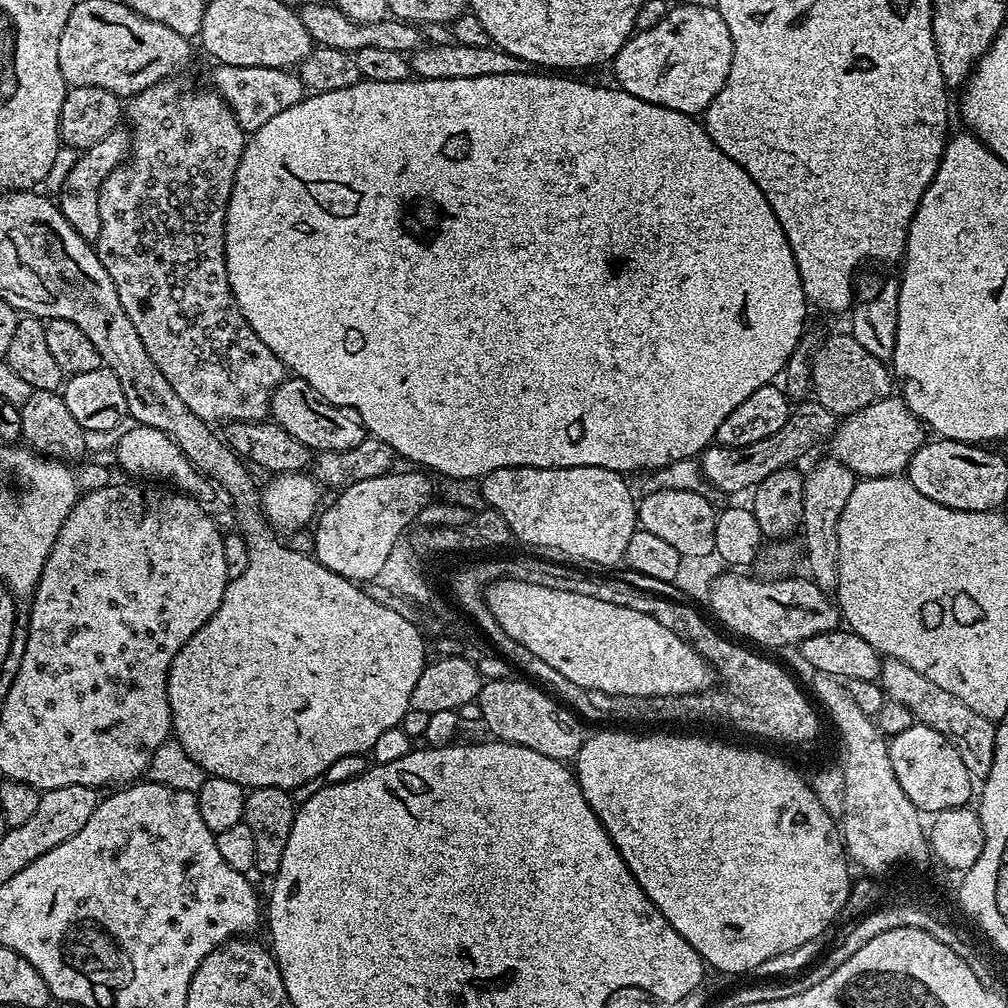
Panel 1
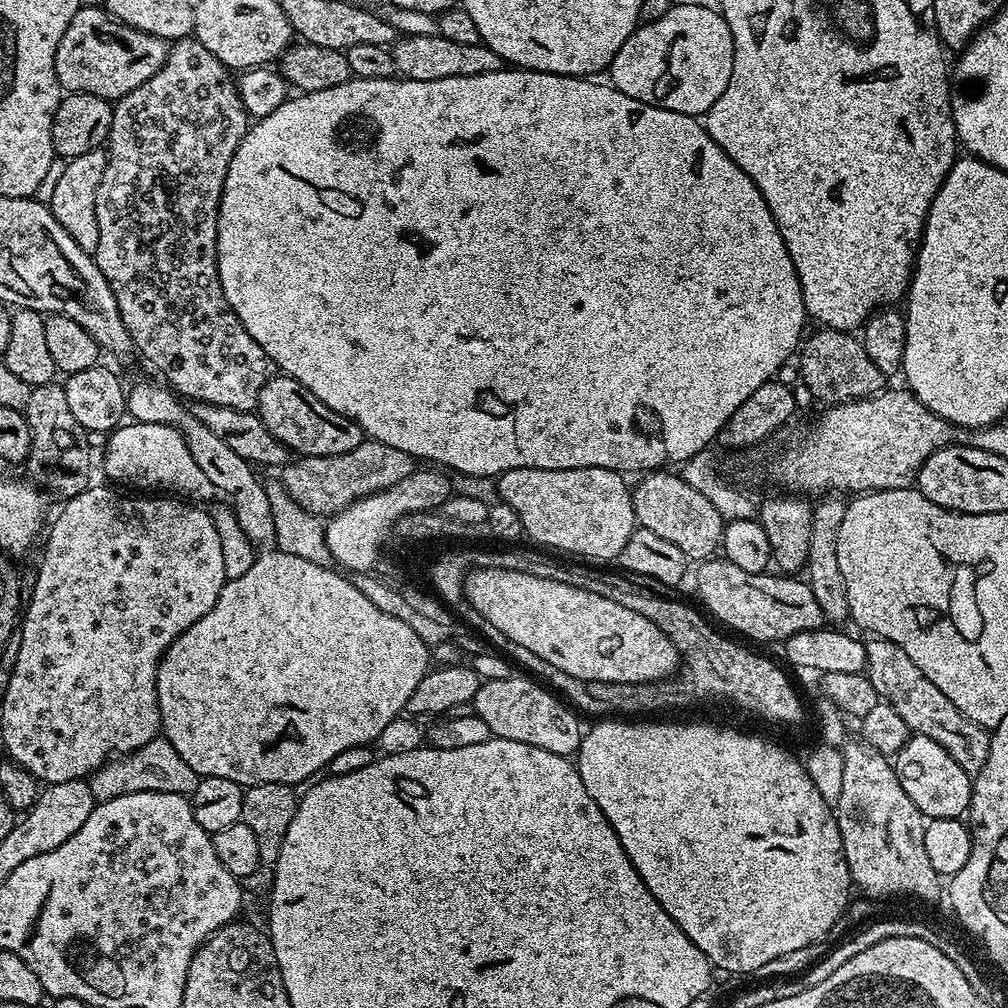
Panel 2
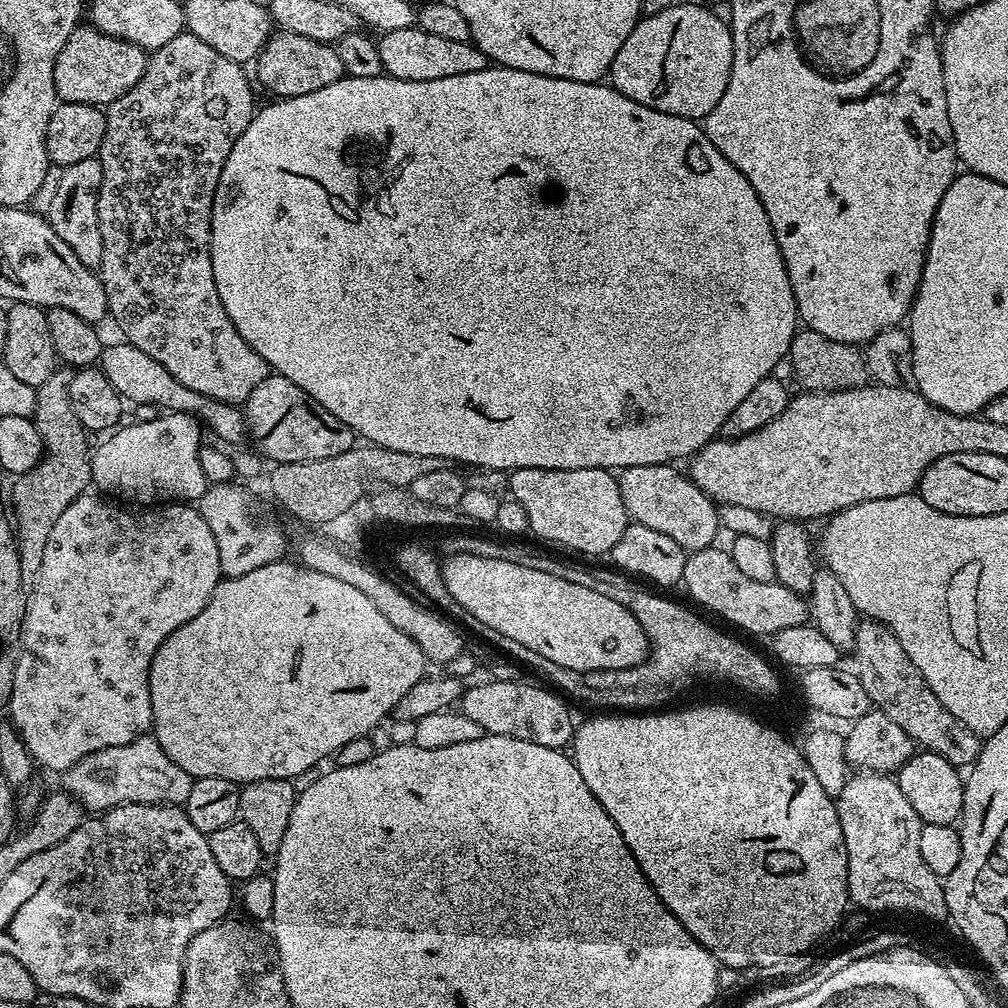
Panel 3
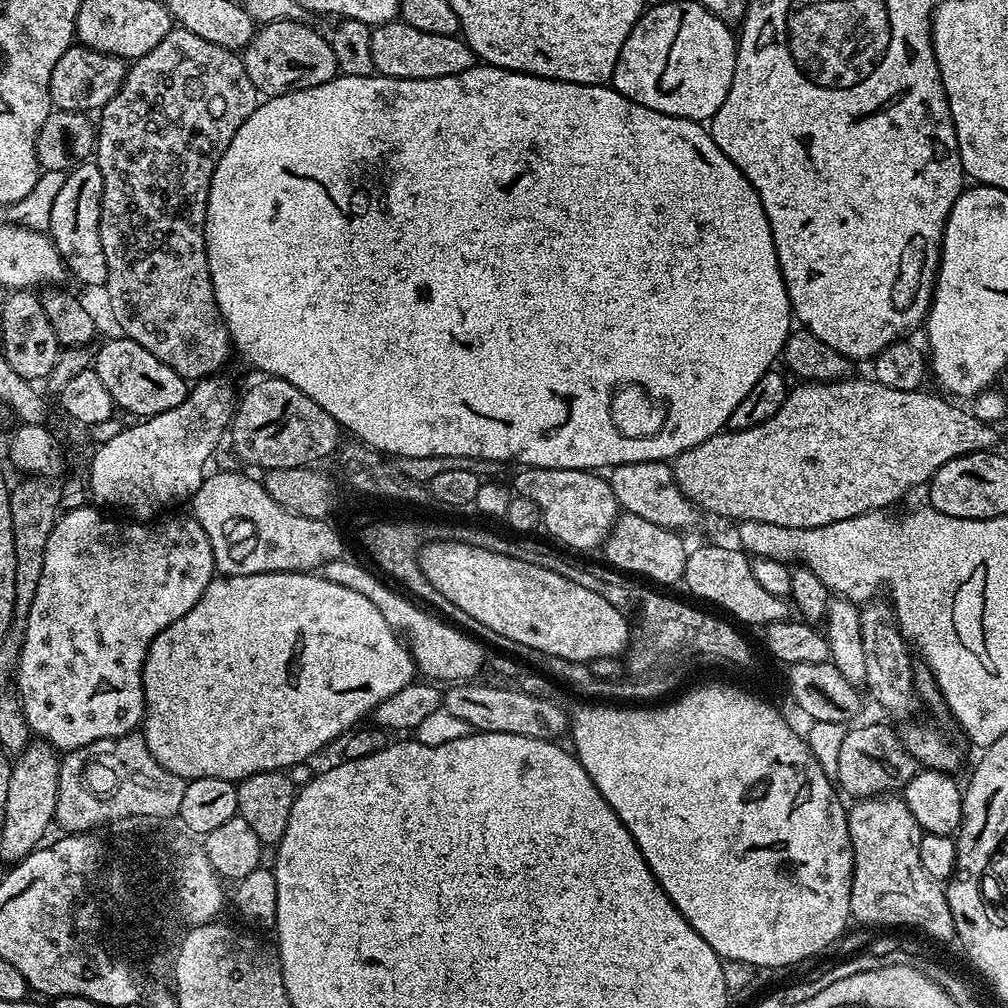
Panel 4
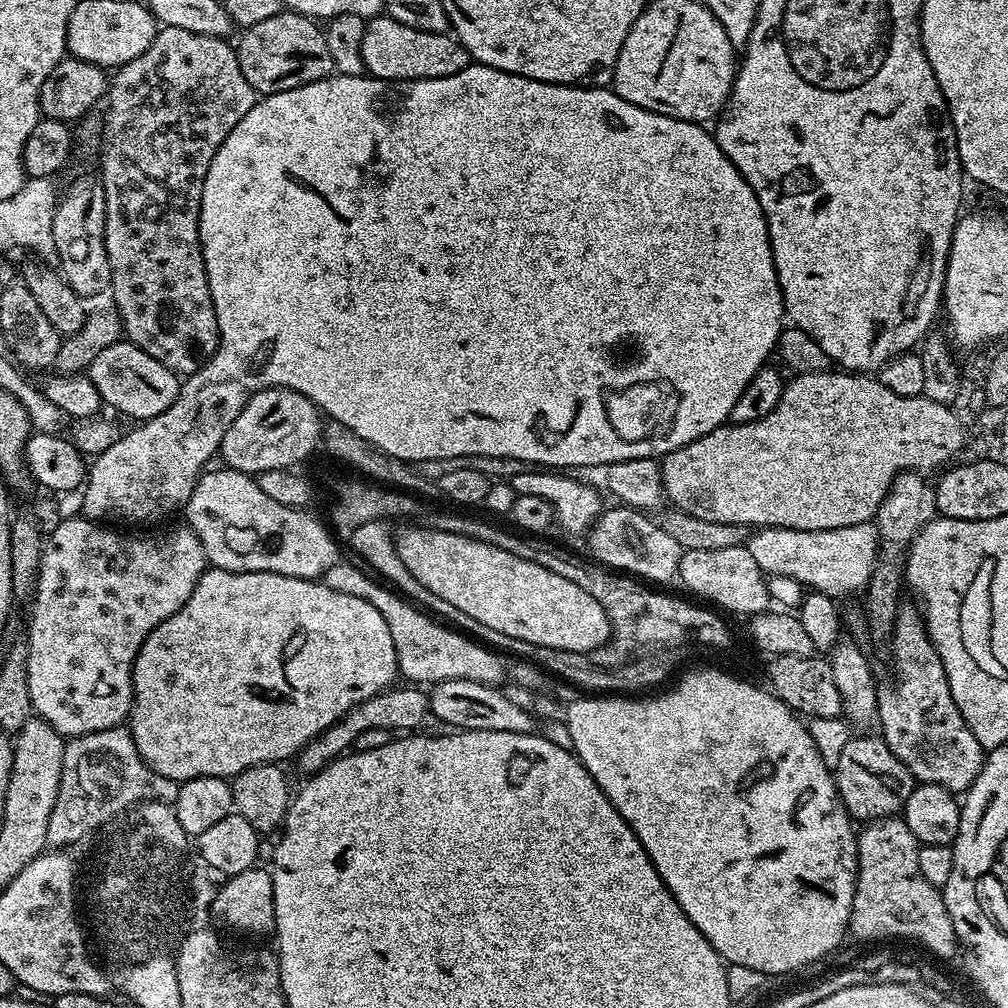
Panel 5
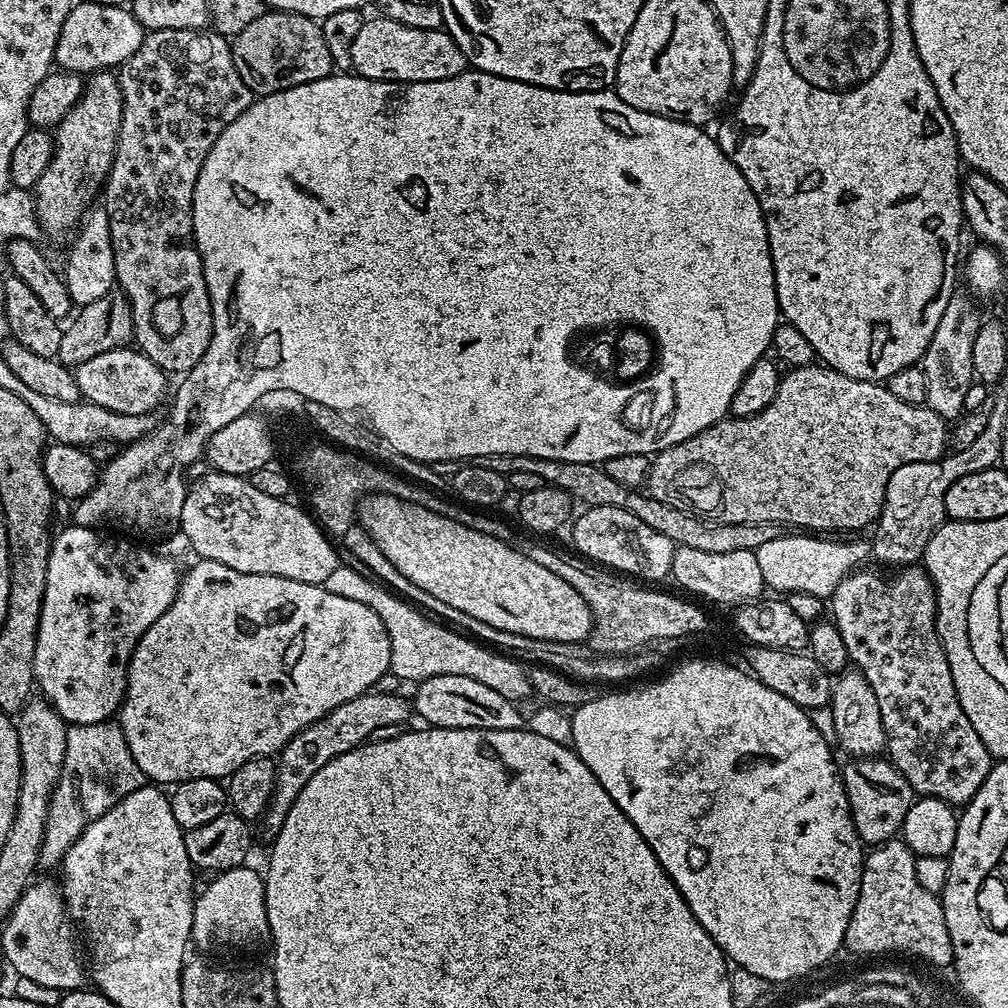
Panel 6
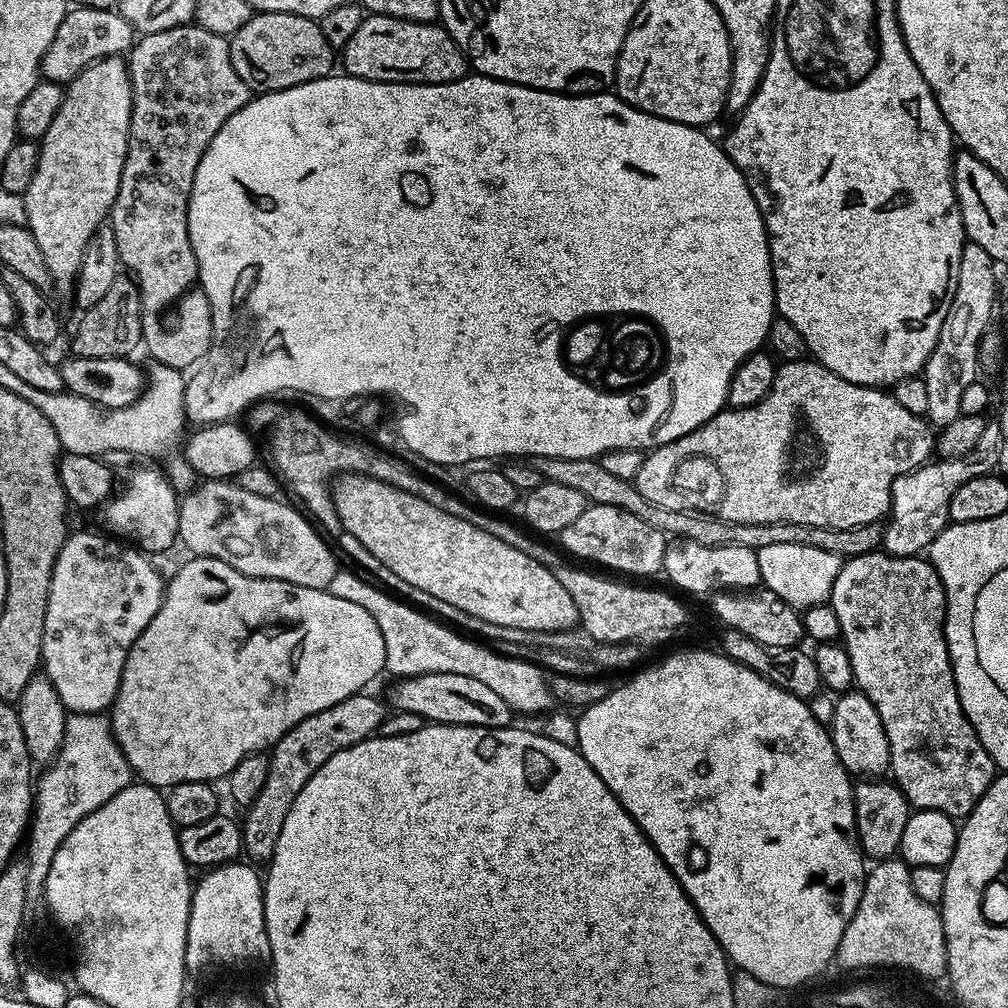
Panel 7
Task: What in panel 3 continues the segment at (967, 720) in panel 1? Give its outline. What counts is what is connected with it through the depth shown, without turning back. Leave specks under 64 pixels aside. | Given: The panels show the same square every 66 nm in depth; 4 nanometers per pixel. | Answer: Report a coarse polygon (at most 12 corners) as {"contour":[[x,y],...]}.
{"contour":[[861,619],[856,673],[873,705],[957,768],[981,737],[946,711],[893,631]]}

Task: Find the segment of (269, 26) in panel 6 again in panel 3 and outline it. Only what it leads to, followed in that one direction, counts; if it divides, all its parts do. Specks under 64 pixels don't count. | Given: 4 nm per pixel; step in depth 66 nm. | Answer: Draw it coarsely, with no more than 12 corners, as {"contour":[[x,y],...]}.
{"contour":[[275,31],[255,79],[298,97],[345,75],[335,45]]}

